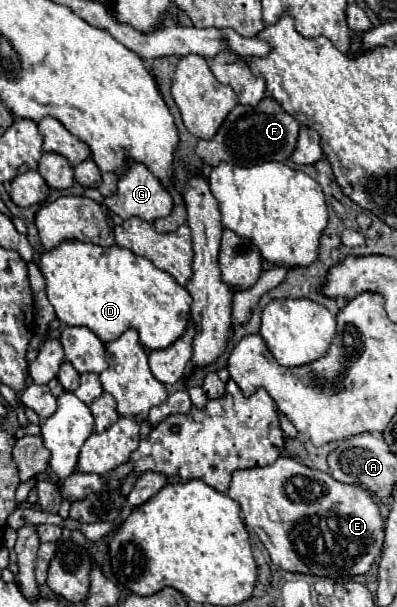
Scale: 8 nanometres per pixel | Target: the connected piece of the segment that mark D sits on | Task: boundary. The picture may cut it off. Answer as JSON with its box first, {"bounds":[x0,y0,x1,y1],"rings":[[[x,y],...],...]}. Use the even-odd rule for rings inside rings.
{"bounds":[39,240,191,350],"rings":[[[63,240],[59,246],[47,250],[39,258],[39,268],[45,278],[47,298],[55,308],[55,314],[67,326],[85,326],[95,332],[101,342],[113,342],[127,328],[135,328],[139,332],[139,342],[149,350],[163,350],[171,346],[177,338],[183,336],[189,320],[191,296],[185,288],[181,288],[167,272],[155,268],[147,258],[133,254],[121,246],[103,248],[99,244],[79,242],[79,240]]]}

